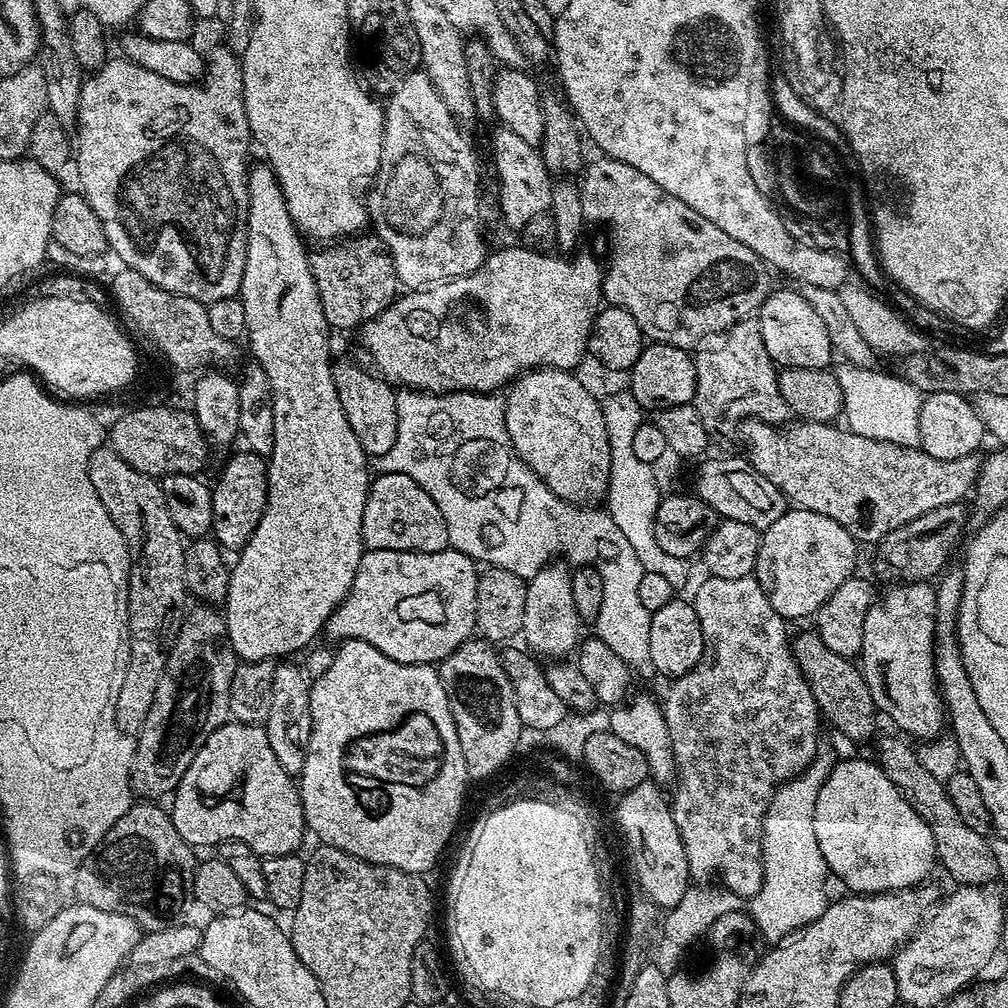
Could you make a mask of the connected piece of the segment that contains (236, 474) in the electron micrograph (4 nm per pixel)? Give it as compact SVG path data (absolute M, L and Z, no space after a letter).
M249 450L236 452L224 464L216 484L212 489L212 530L214 537L221 549L239 550L244 543L252 537L260 515L264 512L264 502L268 493L268 471L263 455L256 455Z

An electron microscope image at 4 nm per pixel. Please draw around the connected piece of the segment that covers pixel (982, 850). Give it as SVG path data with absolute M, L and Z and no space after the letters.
M888 736L880 744L880 769L887 774L890 782L894 782L894 786L904 795L908 805L931 826L936 854L942 868L944 864L945 870L957 880L957 885L992 886L988 884L995 882L996 875L1000 872L1000 864L996 861L995 850L988 845L989 837L978 834L978 830L970 830L970 826L962 822L954 802L950 802L945 781L934 778L934 774L930 774L930 770L922 766L920 752L912 749L907 744L907 739L896 736Z

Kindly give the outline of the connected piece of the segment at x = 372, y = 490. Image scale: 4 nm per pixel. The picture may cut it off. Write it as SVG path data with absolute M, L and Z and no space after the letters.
M386 472L369 483L368 496L362 510L360 539L368 550L394 550L395 552L442 552L449 547L448 533L444 531L444 520L436 503L412 481L410 477L397 472Z

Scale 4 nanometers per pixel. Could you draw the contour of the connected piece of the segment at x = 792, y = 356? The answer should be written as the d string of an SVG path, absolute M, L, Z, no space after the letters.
M773 291L764 299L758 319L762 330L762 343L766 346L766 354L770 354L773 364L784 368L827 369L833 363L834 353L827 326L799 291Z

